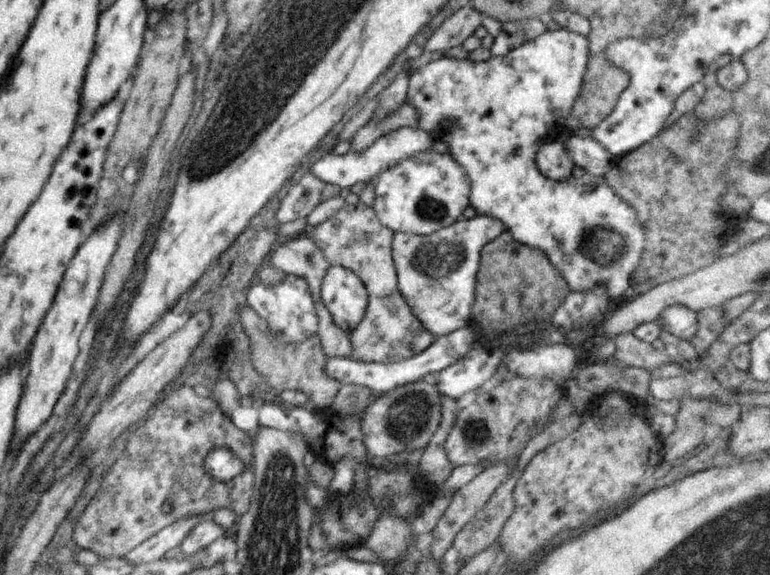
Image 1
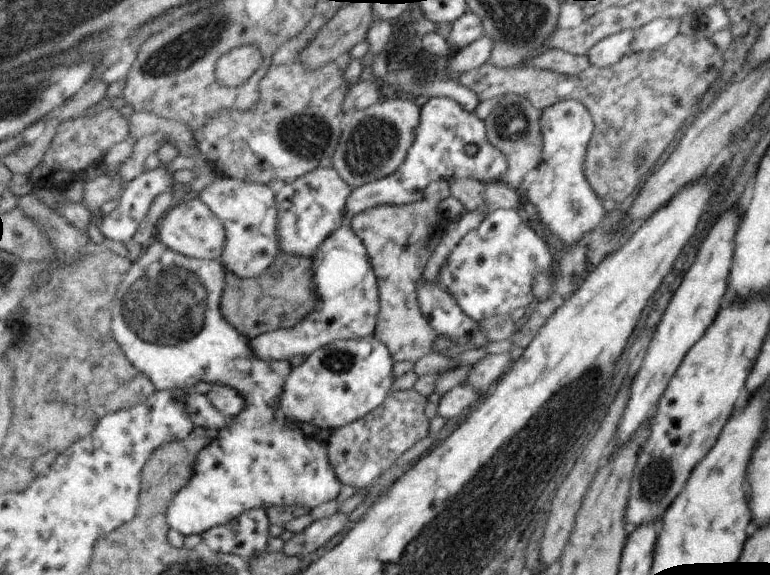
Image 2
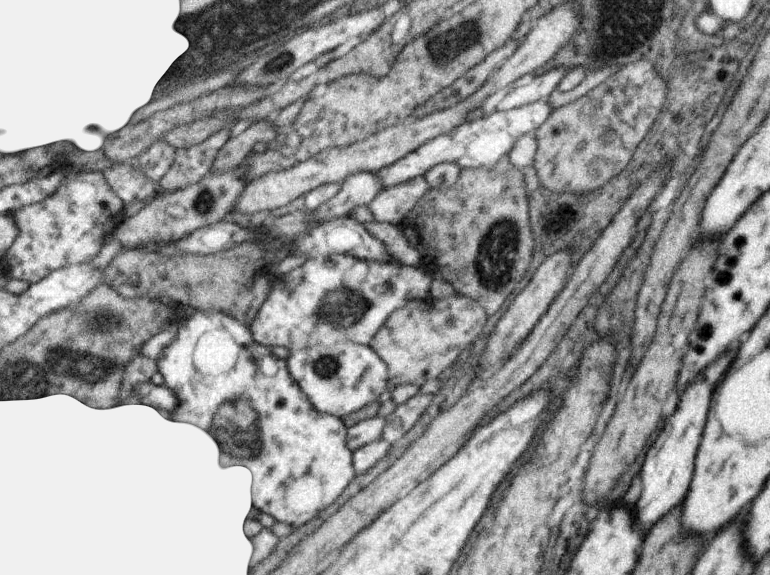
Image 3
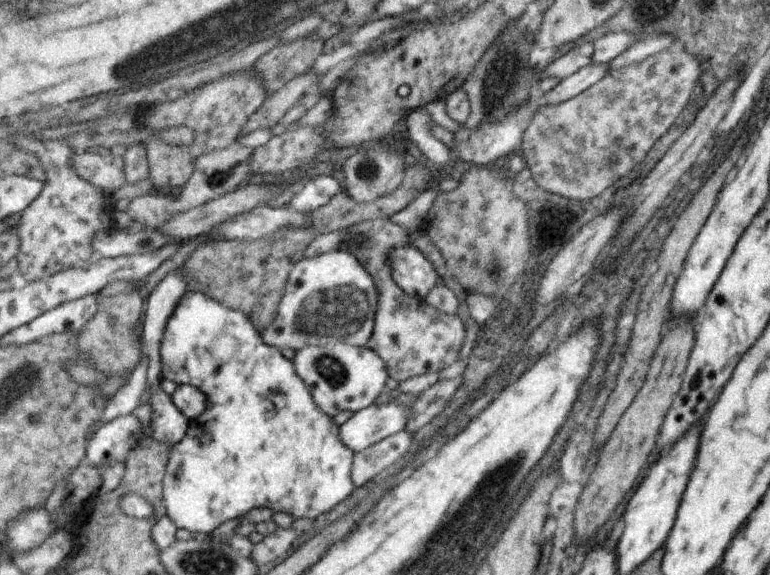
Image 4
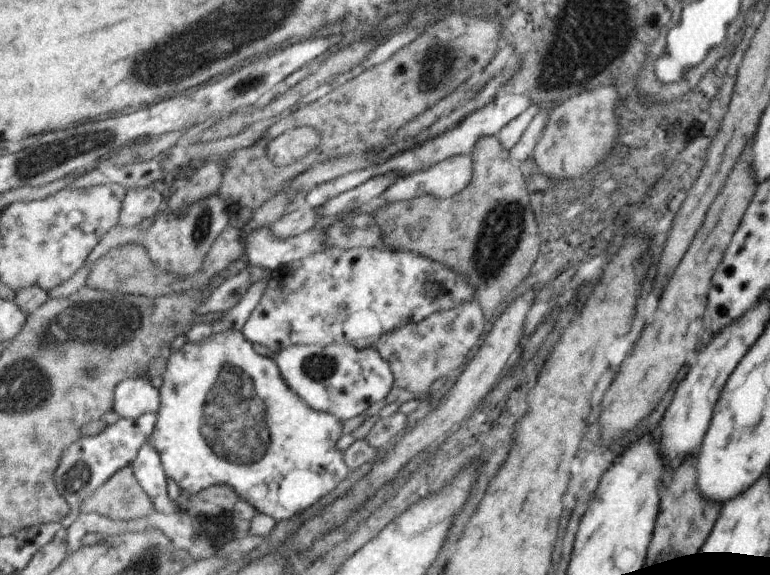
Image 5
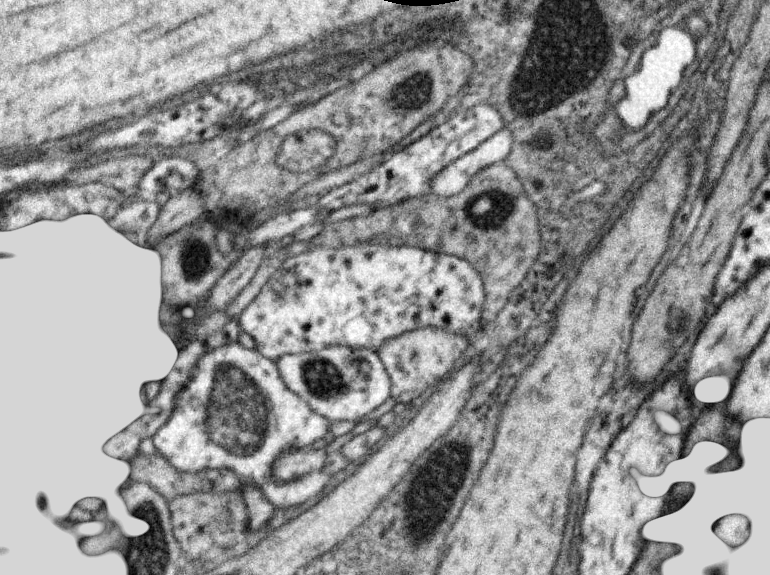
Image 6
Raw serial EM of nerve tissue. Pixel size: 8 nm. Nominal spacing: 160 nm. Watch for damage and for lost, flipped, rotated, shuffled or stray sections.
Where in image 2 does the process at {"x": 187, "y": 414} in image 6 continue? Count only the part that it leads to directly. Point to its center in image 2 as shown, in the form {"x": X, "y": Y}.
{"x": 168, "y": 316}

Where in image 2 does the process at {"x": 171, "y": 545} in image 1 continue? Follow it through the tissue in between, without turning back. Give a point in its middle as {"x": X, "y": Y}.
{"x": 659, "y": 31}

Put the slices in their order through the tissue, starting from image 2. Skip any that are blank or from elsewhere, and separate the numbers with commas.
2, 1, 4, 3, 5, 6

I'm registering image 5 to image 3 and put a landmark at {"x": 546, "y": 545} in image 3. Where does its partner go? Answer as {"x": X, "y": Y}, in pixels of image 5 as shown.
{"x": 546, "y": 545}

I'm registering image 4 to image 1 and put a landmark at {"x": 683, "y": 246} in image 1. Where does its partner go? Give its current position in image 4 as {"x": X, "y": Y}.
{"x": 85, "y": 307}

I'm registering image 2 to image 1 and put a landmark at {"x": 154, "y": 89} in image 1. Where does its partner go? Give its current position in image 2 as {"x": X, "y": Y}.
{"x": 601, "y": 502}

